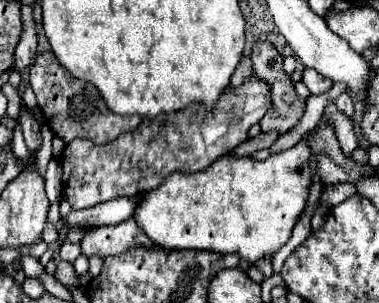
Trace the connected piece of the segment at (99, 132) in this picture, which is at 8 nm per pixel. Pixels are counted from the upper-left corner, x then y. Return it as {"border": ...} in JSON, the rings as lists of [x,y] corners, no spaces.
{"border":[[[43,52],[31,64],[31,78],[29,84],[37,96],[39,108],[49,124],[49,128],[63,138],[63,142],[71,142],[75,138],[87,138],[95,144],[113,142],[119,134],[131,132],[139,126],[139,116],[117,116],[113,114],[99,92],[77,78],[73,78],[55,58],[53,52]]]}

